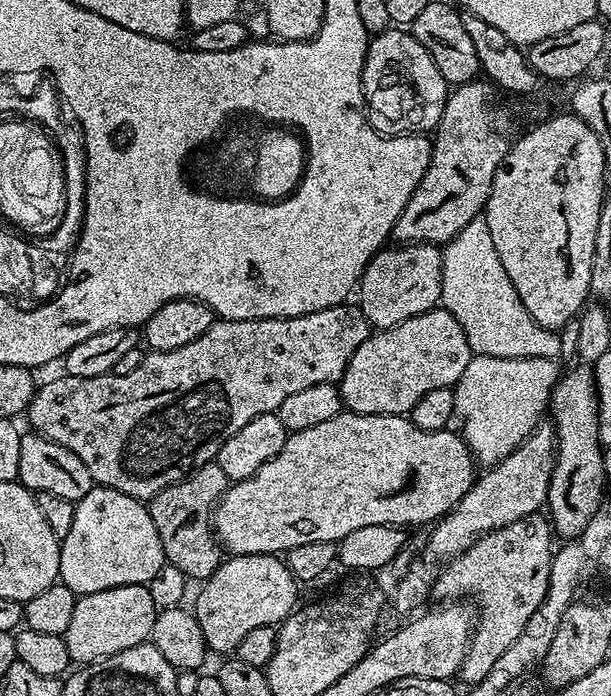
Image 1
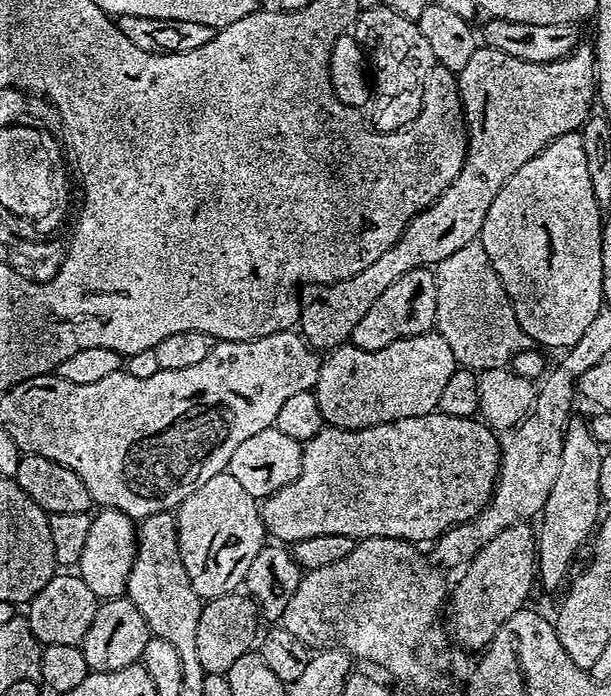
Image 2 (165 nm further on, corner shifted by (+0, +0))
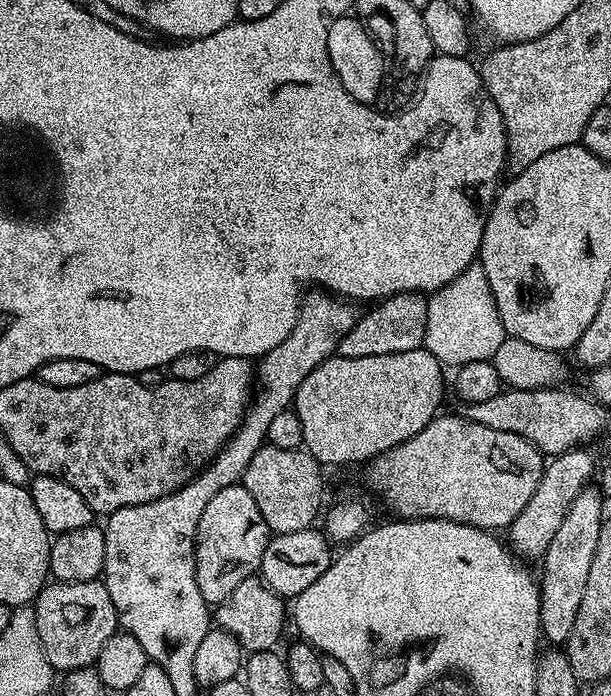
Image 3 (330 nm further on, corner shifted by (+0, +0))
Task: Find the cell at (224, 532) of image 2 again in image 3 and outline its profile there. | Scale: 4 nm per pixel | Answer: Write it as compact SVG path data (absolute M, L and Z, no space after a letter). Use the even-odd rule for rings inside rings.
M237 482L218 490L218 494L206 502L206 510L202 510L196 531L196 577L205 602L210 606L221 604L238 590L241 582L257 575L269 539L262 510L258 510L258 502L250 498L243 483Z

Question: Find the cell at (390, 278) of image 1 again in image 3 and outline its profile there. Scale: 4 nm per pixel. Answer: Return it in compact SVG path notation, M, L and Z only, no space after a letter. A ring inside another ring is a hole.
M403 292L398 296L387 296L385 300L373 303L368 313L357 319L356 325L342 338L338 352L346 358L370 358L378 354L398 354L402 350L414 350L424 343L426 334L427 299L418 292Z

